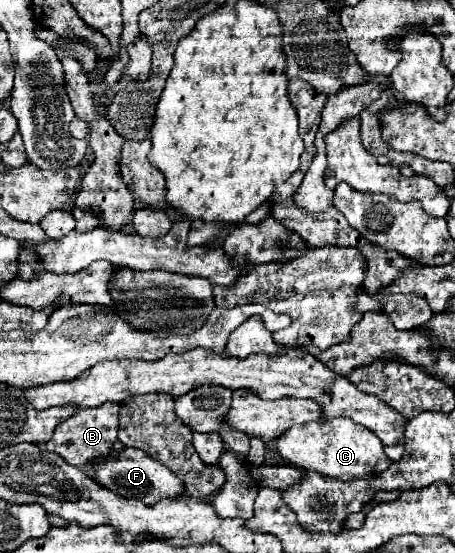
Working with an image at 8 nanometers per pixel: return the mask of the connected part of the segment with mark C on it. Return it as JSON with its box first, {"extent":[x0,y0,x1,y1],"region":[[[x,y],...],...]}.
{"extent":[277,417,391,481],"region":[[[337,417],[333,421],[319,421],[309,425],[295,425],[283,437],[277,439],[277,449],[281,457],[305,471],[317,471],[341,481],[351,481],[355,477],[377,477],[383,473],[391,461],[383,451],[383,443],[375,433],[355,425],[351,419]]]}

